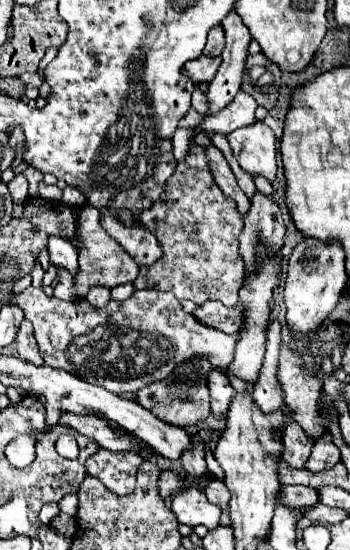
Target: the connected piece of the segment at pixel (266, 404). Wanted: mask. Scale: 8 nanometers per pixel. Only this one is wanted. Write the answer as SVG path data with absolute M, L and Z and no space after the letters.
M273 321L267 331L267 351L261 367L259 379L253 383L253 399L261 407L261 411L271 413L281 409L285 413L285 425L291 423L291 411L283 403L281 387L277 381L277 363L279 363L279 345L281 345L281 325Z

